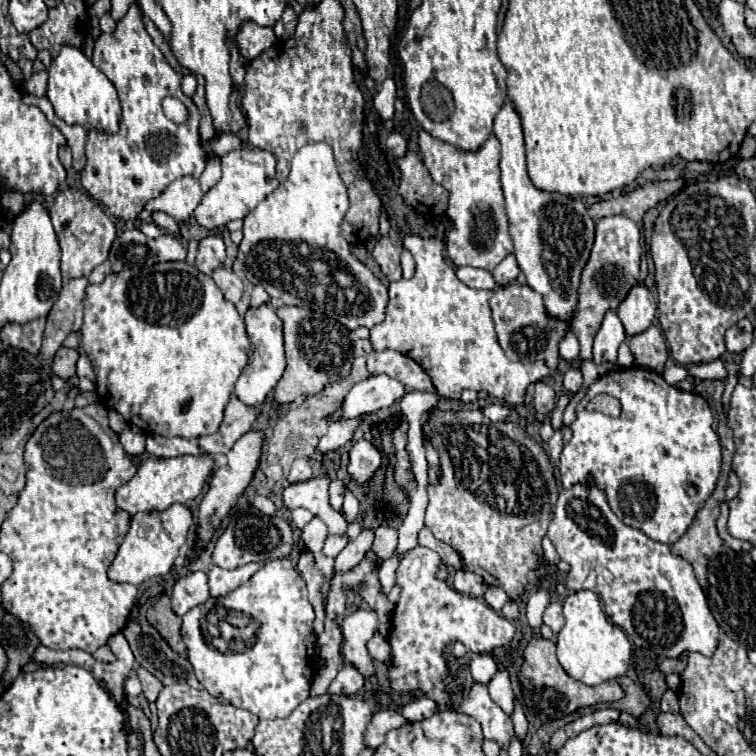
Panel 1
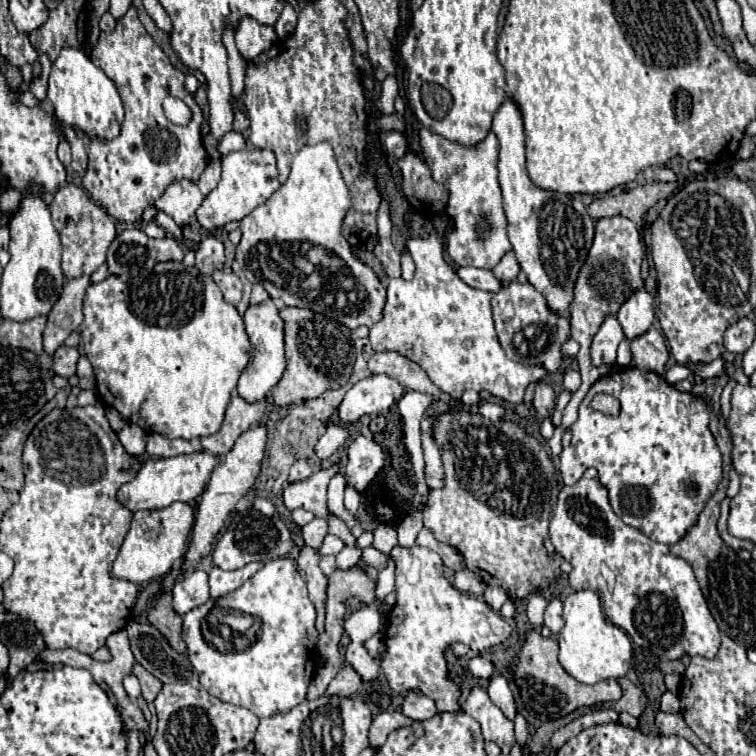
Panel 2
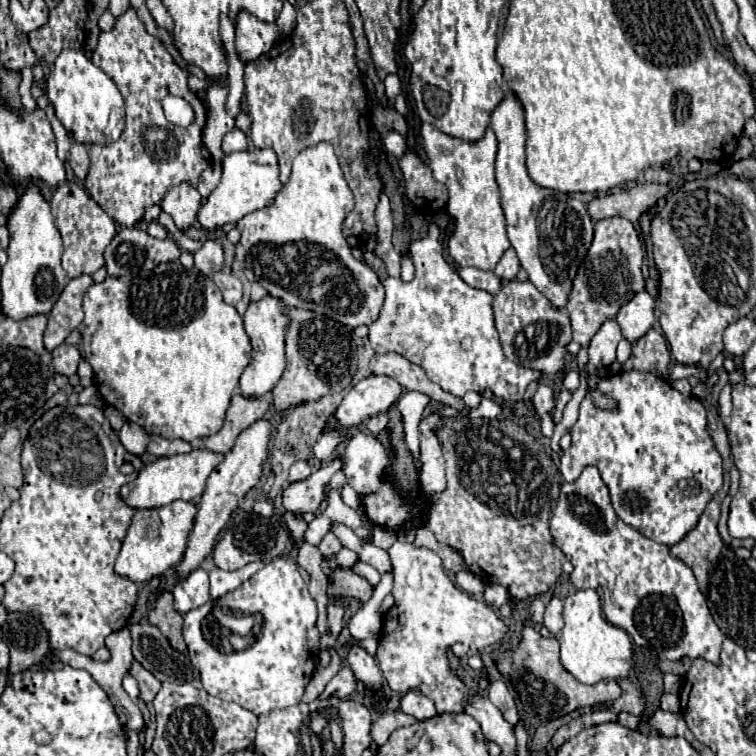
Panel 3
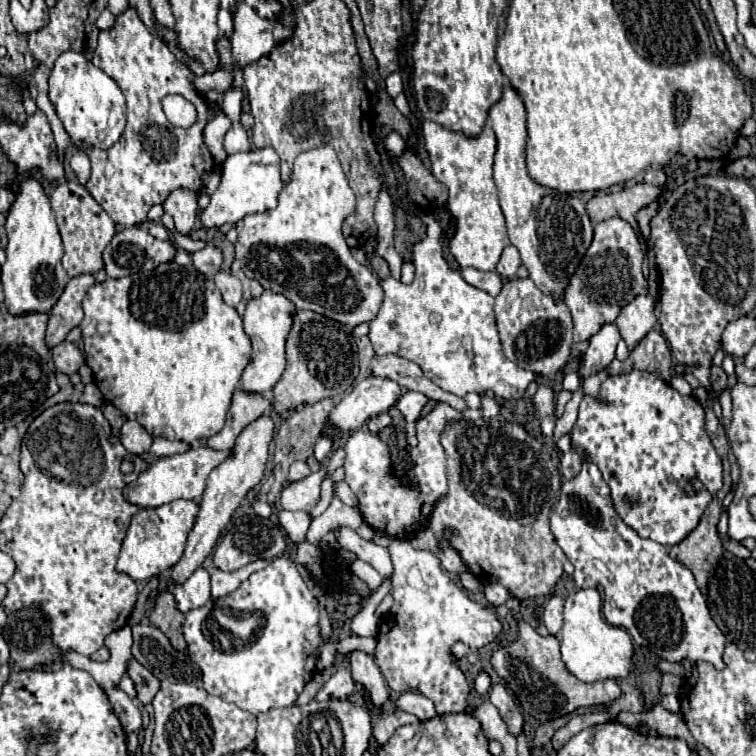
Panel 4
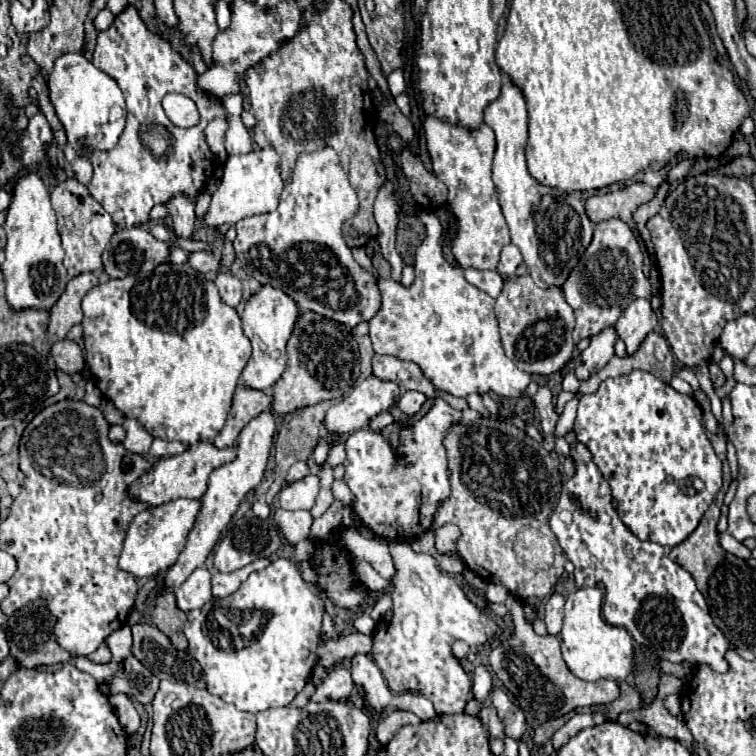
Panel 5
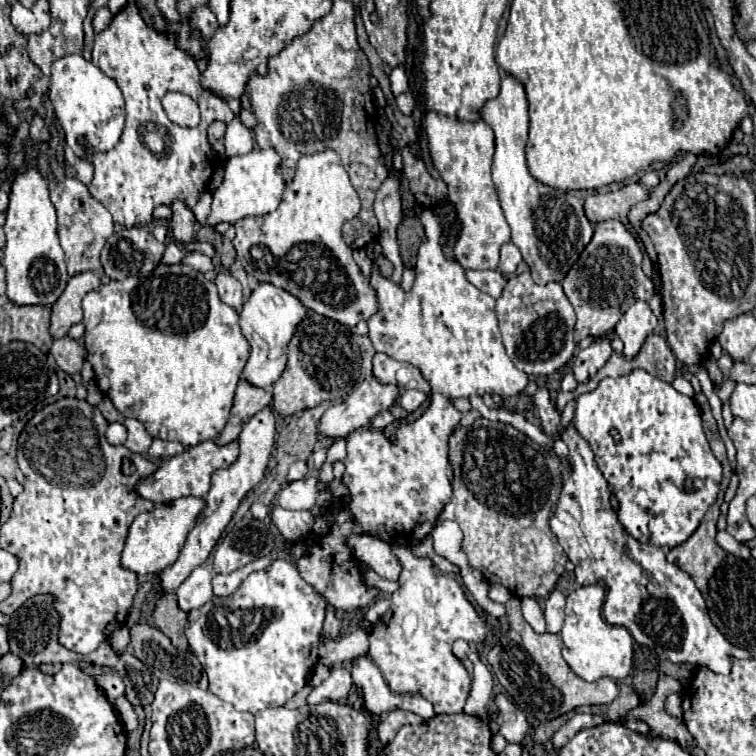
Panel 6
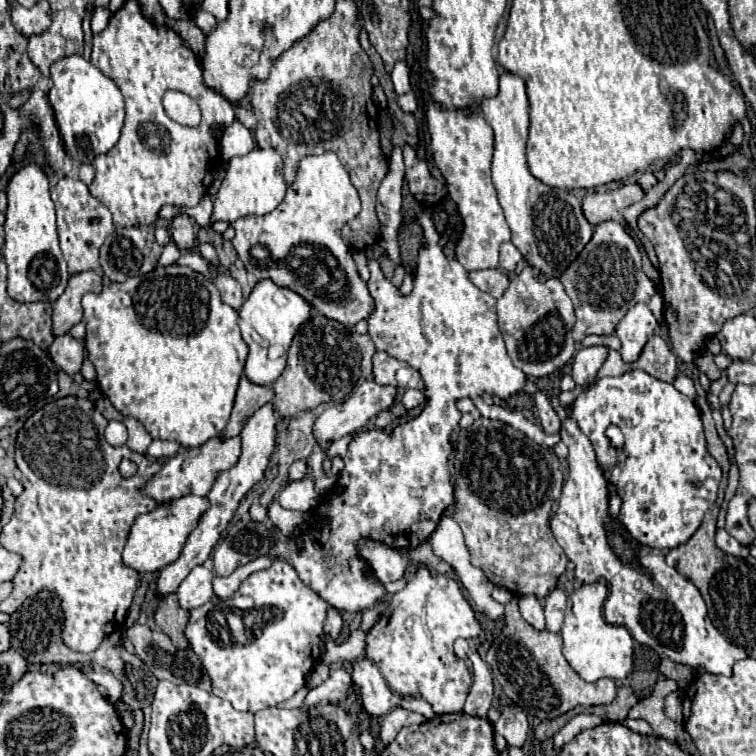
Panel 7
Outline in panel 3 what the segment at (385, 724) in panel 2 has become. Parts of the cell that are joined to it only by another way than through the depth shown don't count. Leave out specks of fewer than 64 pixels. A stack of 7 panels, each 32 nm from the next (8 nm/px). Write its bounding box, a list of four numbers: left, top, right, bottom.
[370,710,416,746]

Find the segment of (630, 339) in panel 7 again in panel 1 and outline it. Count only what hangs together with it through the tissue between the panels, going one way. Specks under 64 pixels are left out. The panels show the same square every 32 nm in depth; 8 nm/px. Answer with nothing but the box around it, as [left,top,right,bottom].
[618,284,656,336]

